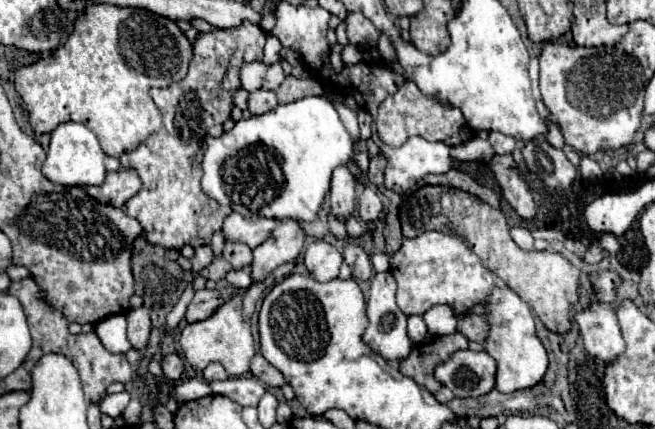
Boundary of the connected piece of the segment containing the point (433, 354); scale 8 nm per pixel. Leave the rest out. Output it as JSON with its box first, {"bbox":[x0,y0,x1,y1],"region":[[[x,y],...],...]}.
{"bbox":[400,332,468,394],"region":[[[460,332],[414,344],[410,356],[400,362],[400,372],[436,394],[442,384],[434,378],[434,368],[462,348],[468,348],[468,338]]]}

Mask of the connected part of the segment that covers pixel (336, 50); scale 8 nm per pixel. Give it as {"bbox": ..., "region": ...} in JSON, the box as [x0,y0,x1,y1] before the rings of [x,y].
{"bbox":[330,42,344,72],"region":[[[334,42],[330,46],[330,60],[332,60],[332,66],[334,66],[336,72],[340,72],[342,66],[344,66],[344,62],[342,62],[342,50],[344,50],[344,46],[338,44],[338,42]]]}

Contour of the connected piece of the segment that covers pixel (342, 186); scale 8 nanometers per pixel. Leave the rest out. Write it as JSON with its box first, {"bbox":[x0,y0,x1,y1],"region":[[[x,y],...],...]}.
{"bbox":[330,166,356,222],"region":[[[346,166],[336,168],[332,176],[332,188],[330,188],[330,208],[332,214],[346,222],[356,212],[356,188],[354,188],[354,176]]]}

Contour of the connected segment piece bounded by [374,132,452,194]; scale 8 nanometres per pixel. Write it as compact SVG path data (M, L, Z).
M374 132L374 140L376 140L376 144L380 146L380 152L386 158L384 184L386 184L386 188L390 188L398 194L410 192L416 186L416 182L420 182L426 174L444 174L452 168L452 158L450 158L450 152L448 152L448 144L444 144L444 142L428 142L420 136L416 136L416 138L410 138L408 142L404 142L402 148L390 148L390 146L386 146L378 140L376 132Z

